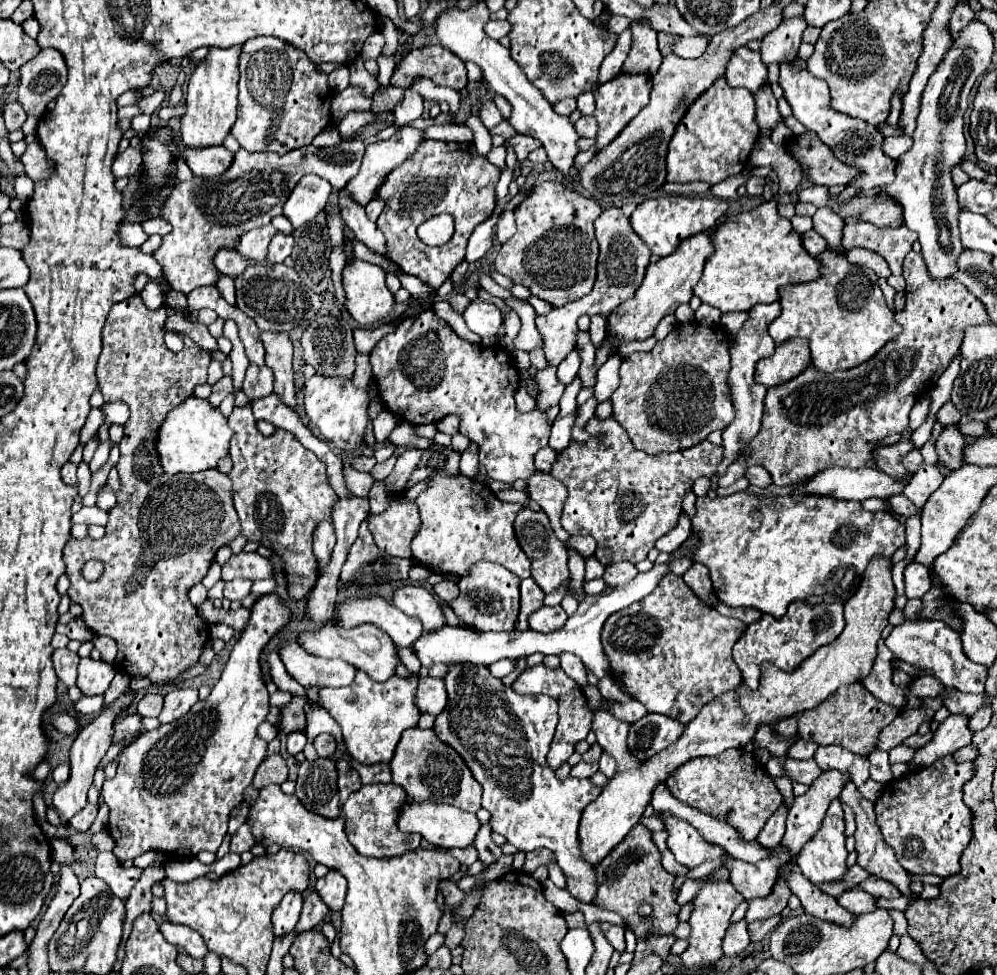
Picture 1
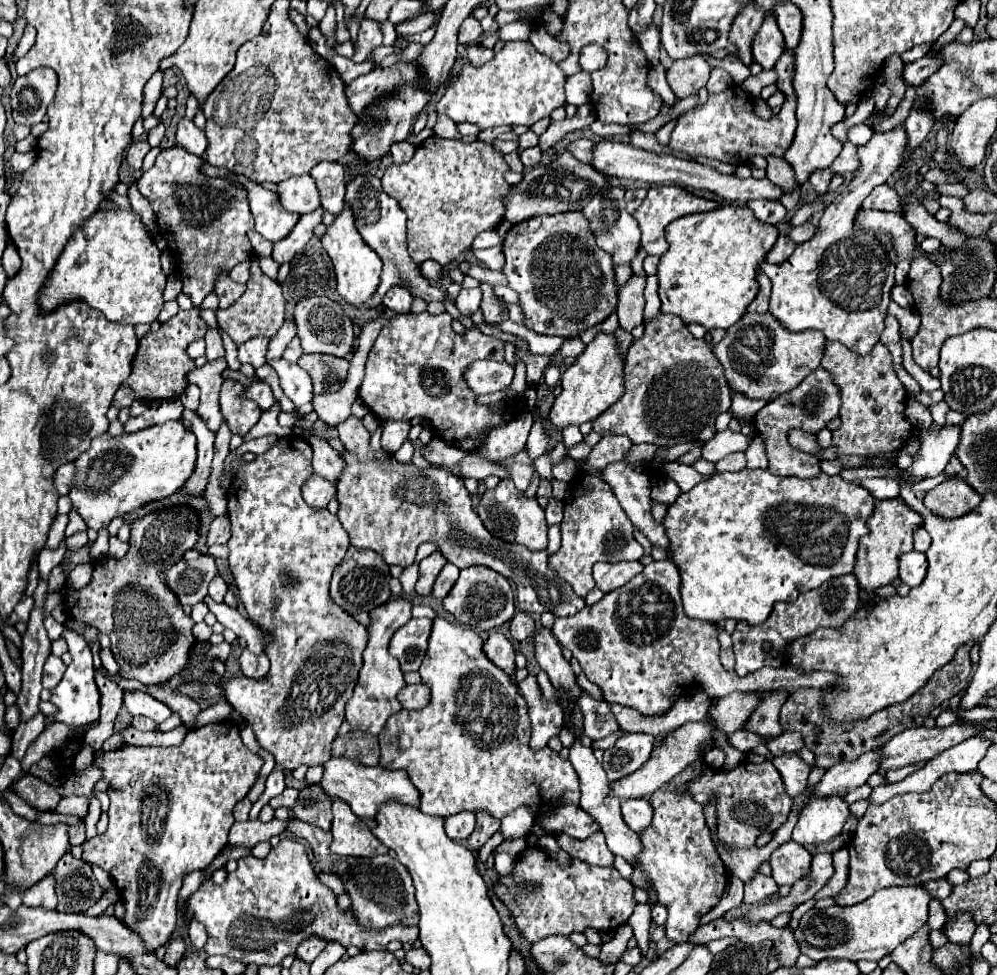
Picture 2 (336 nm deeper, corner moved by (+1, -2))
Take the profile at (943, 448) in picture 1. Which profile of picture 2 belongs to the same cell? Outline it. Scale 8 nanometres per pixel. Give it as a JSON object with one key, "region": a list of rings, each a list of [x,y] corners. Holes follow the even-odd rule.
{"region":[[[959,475],[947,477],[941,485],[925,493],[925,507],[941,517],[959,517],[975,509],[981,495]]]}

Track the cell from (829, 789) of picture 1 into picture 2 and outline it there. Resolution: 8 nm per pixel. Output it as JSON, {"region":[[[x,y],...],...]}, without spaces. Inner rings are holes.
{"region":[[[955,723],[945,729],[927,729],[927,727],[913,727],[897,737],[891,737],[885,745],[881,745],[881,757],[879,757],[879,769],[899,769],[905,765],[915,765],[921,761],[929,761],[943,753],[945,749],[951,749],[953,745],[973,737],[981,727],[977,725],[961,725]]]}

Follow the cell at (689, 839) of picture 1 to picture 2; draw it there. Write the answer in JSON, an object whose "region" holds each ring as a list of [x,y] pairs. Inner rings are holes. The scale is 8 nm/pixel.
{"region":[[[633,799],[633,801],[623,801],[621,803],[621,813],[625,817],[625,823],[629,829],[643,833],[651,821],[653,821],[653,807],[645,799]]]}

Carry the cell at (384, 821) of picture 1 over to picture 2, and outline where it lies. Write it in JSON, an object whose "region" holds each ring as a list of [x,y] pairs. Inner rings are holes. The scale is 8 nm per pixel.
{"region":[[[341,799],[333,803],[333,843],[331,851],[341,857],[387,855],[389,849],[373,835],[375,821],[357,817]]]}

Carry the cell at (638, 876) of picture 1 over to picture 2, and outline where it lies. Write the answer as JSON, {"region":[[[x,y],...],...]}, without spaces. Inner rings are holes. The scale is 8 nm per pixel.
{"region":[[[601,831],[593,833],[593,837],[587,837],[585,841],[577,841],[573,837],[567,837],[565,833],[559,833],[555,839],[561,845],[561,849],[565,849],[571,857],[577,857],[589,865],[613,867],[615,855],[609,851],[605,843],[605,835]]]}

